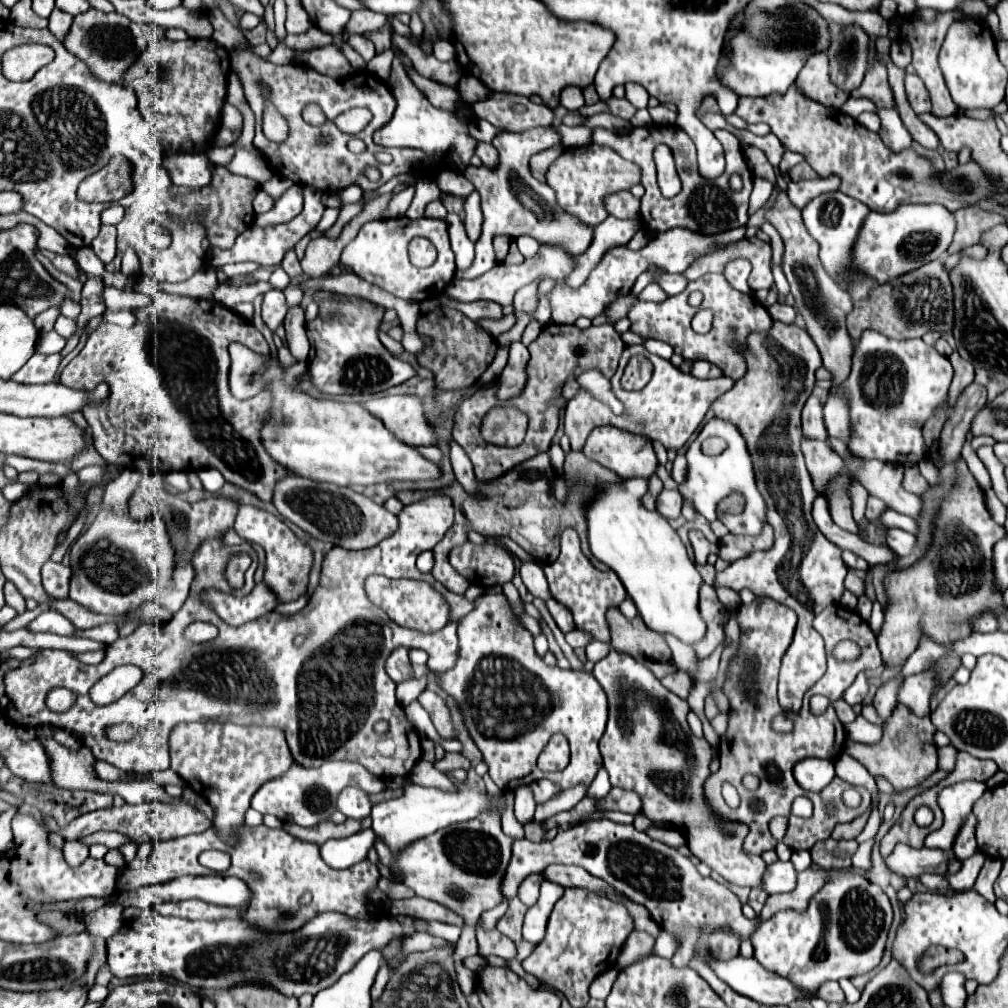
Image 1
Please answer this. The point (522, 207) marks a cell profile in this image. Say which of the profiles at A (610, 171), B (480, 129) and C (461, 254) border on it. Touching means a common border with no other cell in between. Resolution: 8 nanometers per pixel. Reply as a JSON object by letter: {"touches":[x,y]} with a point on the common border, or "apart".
{"A":{"touches":[565,209]},"B":{"touches":[496,134]},"C":{"touches":[470,262]}}

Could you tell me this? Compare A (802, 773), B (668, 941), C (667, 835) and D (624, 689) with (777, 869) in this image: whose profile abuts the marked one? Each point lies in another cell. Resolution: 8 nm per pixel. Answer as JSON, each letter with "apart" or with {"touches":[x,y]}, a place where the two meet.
{"A":"apart","B":"apart","C":"apart","D":{"touches":[762,876]}}

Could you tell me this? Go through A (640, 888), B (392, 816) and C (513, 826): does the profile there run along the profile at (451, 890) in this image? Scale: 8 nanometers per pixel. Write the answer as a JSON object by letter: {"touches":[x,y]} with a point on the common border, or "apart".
{"A":{"touches":[500,883]},"B":{"touches":[427,836]},"C":{"touches":[503,828]}}

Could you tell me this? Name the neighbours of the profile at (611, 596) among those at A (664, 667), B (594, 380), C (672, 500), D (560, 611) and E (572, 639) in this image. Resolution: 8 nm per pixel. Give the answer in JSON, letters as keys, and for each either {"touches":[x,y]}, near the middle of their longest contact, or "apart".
{"A":{"touches":[607,623]},"B":"apart","C":"apart","D":{"touches":[567,608]},"E":{"touches":[586,632]}}

